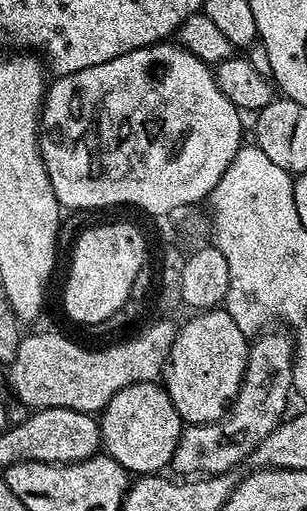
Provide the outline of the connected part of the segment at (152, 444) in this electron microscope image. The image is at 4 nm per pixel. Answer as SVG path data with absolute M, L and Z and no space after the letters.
M140 382L139 384L131 384L127 388L123 388L119 392L115 392L115 396L111 396L111 400L105 405L104 410L100 411L99 421L101 423L101 444L104 453L108 454L110 458L113 458L123 469L129 471L133 476L144 476L146 474L156 474L164 471L164 466L168 467L173 461L173 453L175 448L179 444L179 436L183 429L183 423L179 412L175 412L175 404L171 404L171 396L165 391L164 385L157 382Z

